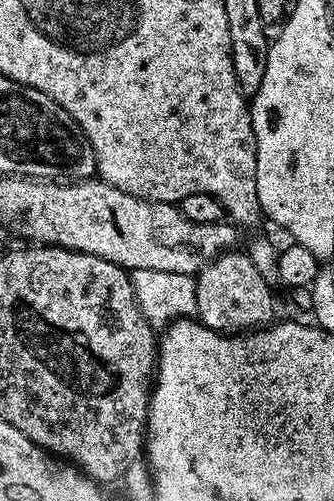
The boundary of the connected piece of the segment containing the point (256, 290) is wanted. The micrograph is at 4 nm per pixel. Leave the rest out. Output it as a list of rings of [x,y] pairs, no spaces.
[[[231,249],[223,255],[217,255],[207,267],[198,272],[194,284],[196,285],[196,315],[201,322],[214,331],[223,333],[245,333],[275,322],[274,295],[270,286],[264,283],[259,270],[249,260],[245,250]]]

